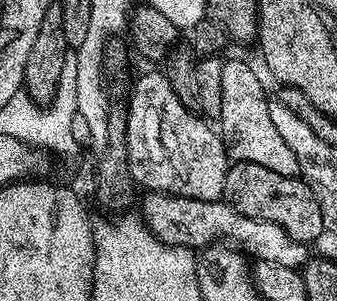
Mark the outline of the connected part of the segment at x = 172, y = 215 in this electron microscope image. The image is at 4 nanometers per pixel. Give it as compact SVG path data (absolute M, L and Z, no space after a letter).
M153 191L147 192L145 196L140 216L150 232L166 245L182 245L186 249L201 251L210 245L229 243L241 250L247 258L296 270L301 270L312 256L311 250L306 250L309 248L303 242L290 238L284 227L237 213L225 200L188 199Z

